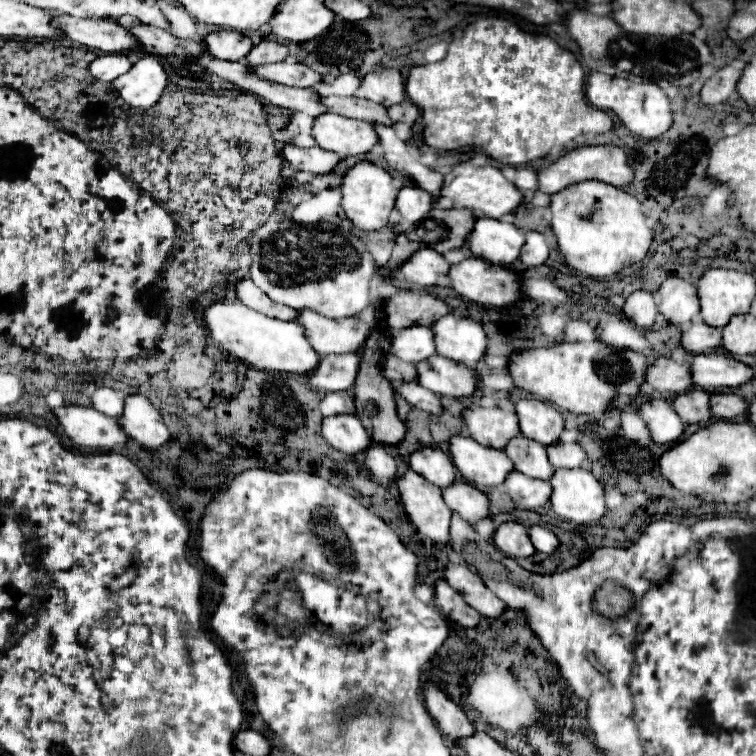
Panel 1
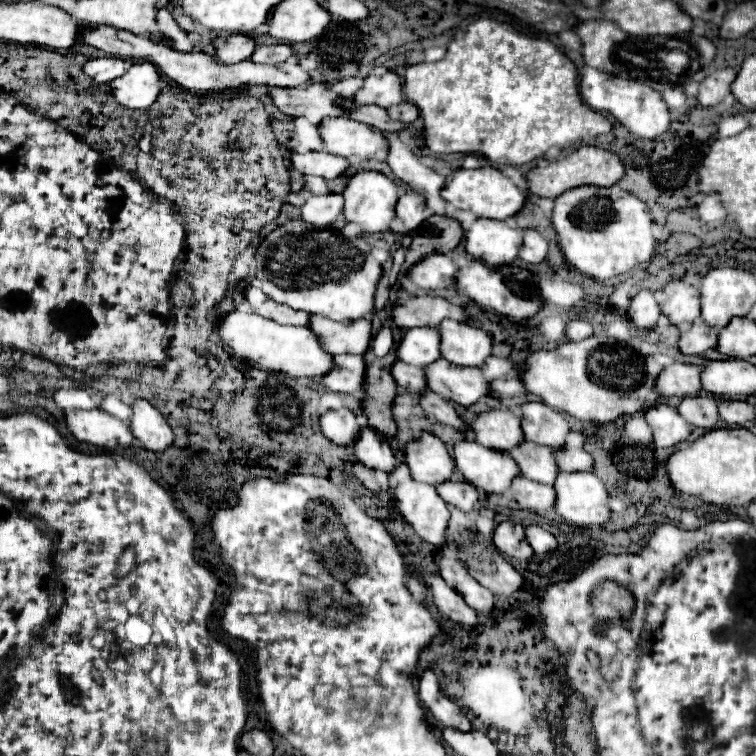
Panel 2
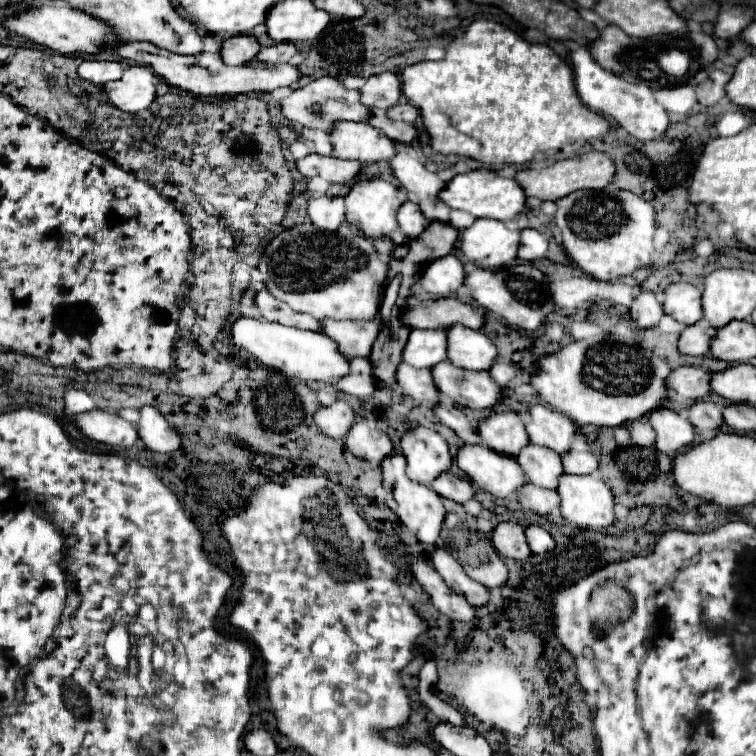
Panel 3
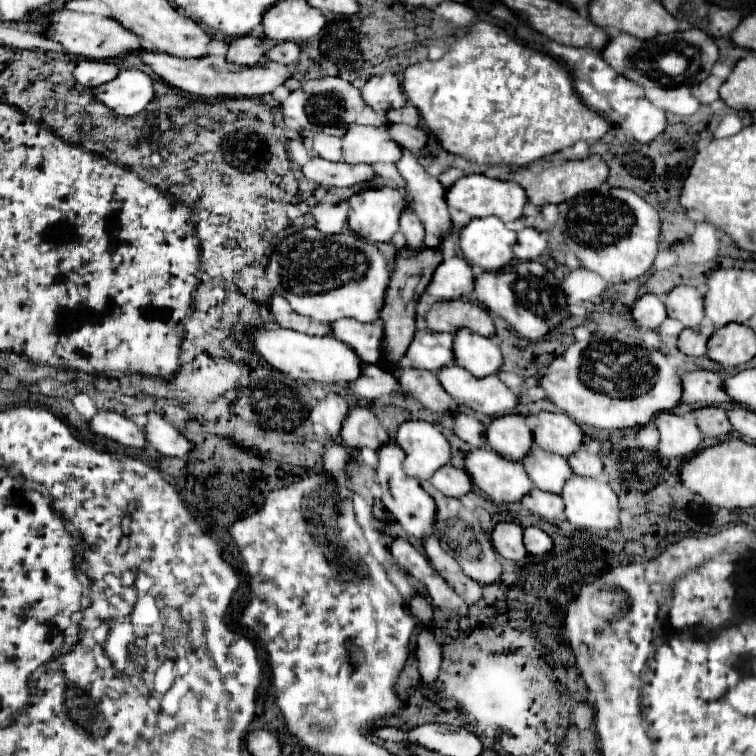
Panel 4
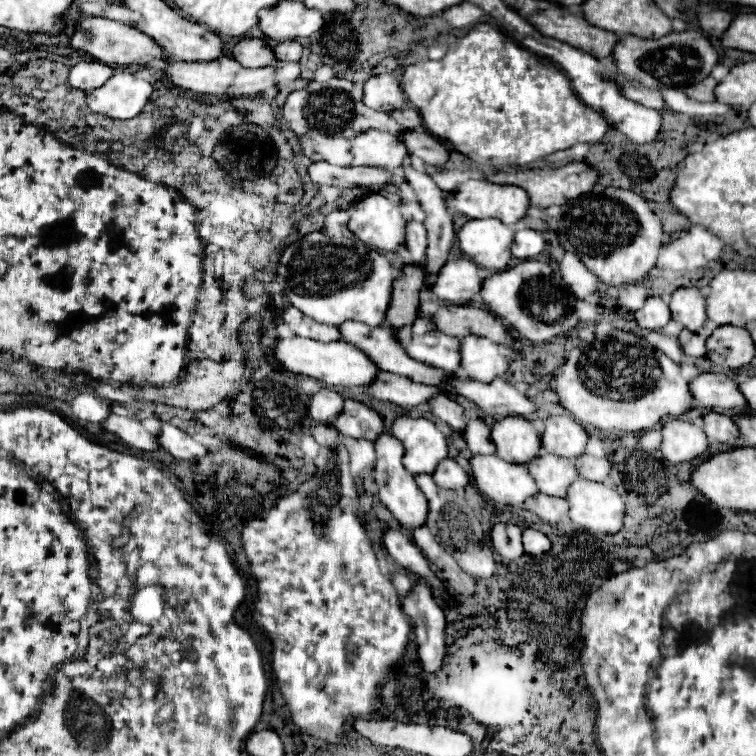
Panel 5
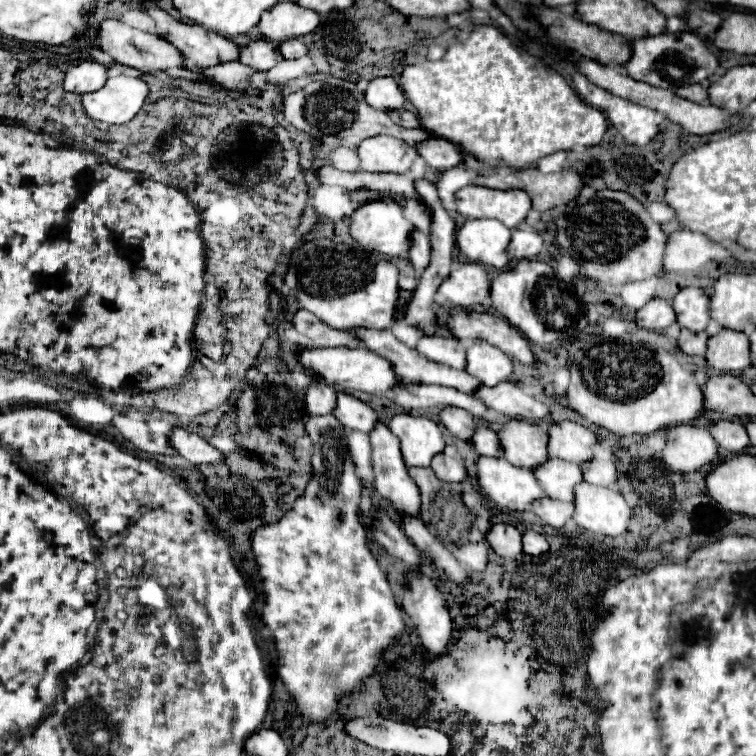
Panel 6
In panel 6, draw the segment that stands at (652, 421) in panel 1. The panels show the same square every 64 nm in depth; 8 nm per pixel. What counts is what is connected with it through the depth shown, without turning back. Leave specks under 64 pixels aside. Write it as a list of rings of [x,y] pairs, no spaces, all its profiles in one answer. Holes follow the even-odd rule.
[[[678,424],[666,430],[664,462],[674,472],[702,470],[716,460],[716,442],[704,428]]]

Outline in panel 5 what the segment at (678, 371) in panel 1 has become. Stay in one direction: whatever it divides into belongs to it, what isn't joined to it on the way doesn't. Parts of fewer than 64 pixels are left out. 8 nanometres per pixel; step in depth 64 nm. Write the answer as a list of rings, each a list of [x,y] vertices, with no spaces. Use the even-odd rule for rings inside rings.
[[[704,372],[690,380],[690,394],[698,402],[698,408],[710,408],[710,410],[748,410],[746,400],[740,396],[736,382],[724,374],[712,374]]]

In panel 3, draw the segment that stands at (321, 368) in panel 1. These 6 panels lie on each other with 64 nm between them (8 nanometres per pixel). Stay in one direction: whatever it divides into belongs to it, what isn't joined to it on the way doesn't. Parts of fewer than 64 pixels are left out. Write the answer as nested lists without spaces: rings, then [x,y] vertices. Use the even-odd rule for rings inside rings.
[[[350,358],[350,374],[340,378],[336,384],[338,392],[356,396],[356,398],[370,398],[374,396],[374,378],[372,378],[372,364],[364,358]]]

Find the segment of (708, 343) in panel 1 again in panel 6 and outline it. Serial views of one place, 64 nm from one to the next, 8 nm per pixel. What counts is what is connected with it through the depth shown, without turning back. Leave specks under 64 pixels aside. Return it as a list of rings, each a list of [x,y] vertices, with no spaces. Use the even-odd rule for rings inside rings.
[[[682,328],[680,338],[678,338],[678,346],[688,356],[704,356],[706,354],[706,342],[708,342],[708,338],[710,338],[708,332],[694,334],[694,332],[688,332],[688,330]]]

